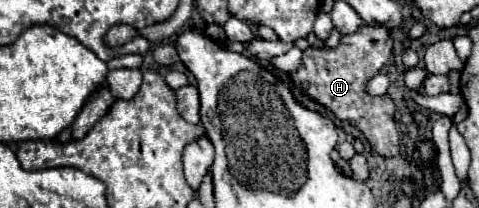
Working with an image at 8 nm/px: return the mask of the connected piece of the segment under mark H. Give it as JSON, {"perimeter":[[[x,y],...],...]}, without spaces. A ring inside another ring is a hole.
{"perimeter":[[[361,26],[355,34],[343,36],[335,50],[333,48],[305,50],[301,70],[291,74],[293,84],[299,86],[303,94],[327,106],[339,120],[347,120],[353,126],[357,126],[367,136],[373,150],[381,156],[399,154],[399,136],[393,118],[395,108],[391,98],[375,98],[367,94],[365,84],[387,64],[391,48],[393,48],[393,38],[385,26]]]}

